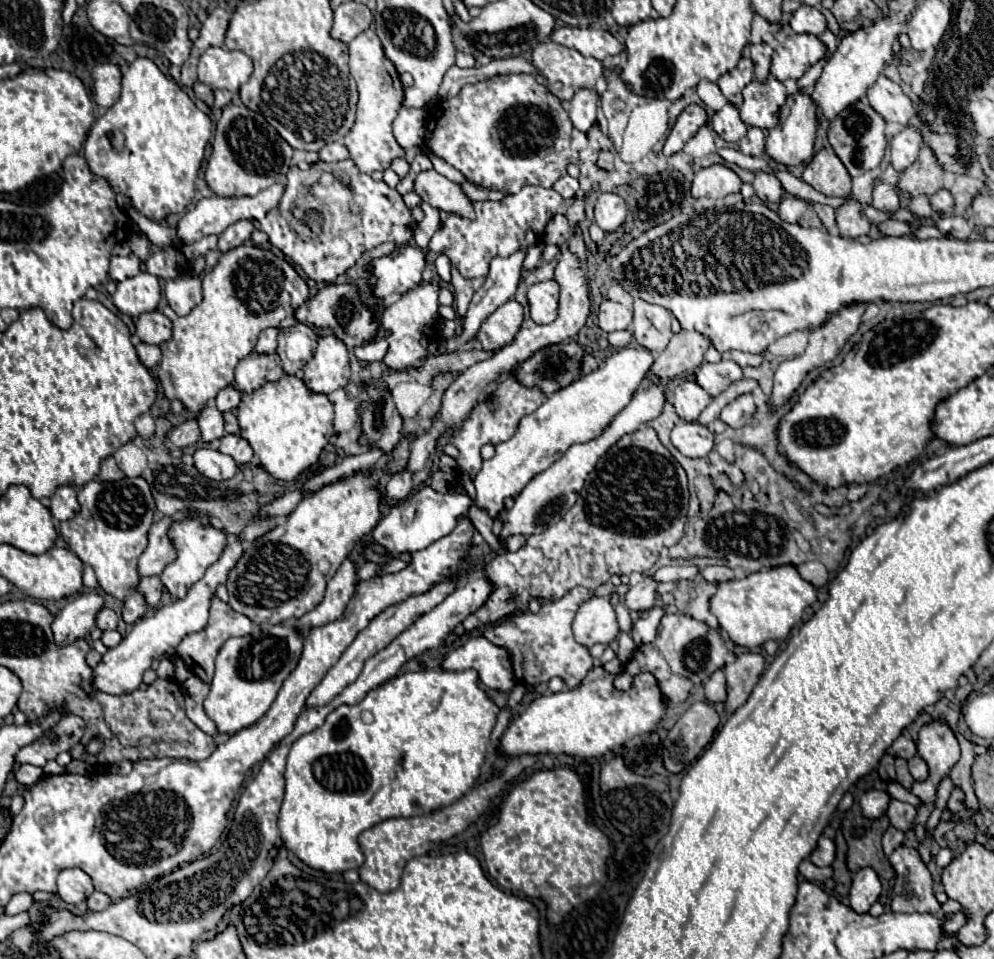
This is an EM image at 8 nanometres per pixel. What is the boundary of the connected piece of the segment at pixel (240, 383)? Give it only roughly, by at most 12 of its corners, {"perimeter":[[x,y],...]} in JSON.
{"perimeter":[[250,353],[234,385],[248,395],[286,373],[276,353]]}

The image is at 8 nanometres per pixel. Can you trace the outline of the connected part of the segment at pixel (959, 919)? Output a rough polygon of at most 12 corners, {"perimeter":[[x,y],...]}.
{"perimeter":[[964,911],[946,915],[942,923],[944,935],[958,935],[968,923]]}

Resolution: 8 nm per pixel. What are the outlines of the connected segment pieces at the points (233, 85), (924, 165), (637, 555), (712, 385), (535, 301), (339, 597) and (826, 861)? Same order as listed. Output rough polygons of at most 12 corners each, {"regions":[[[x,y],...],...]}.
{"regions":[[[208,47],[198,81],[238,91],[252,75],[242,51]],[[924,143],[902,171],[898,189],[934,195],[942,189],[942,165]],[[650,425],[576,505],[486,567],[448,637],[646,573],[684,535],[686,471]],[[734,361],[702,363],[696,383],[718,397],[742,379]],[[542,281],[528,291],[530,319],[552,323],[558,311],[558,283]],[[346,557],[324,599],[296,623],[300,631],[338,619],[356,591],[356,567]],[[822,835],[810,861],[818,867],[832,865],[834,841]]]}

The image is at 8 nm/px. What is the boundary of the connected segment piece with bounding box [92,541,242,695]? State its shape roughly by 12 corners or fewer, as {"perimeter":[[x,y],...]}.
{"perimeter":[[232,541],[180,601],[140,619],[96,665],[92,689],[128,695],[152,659],[208,623],[242,555]]}

